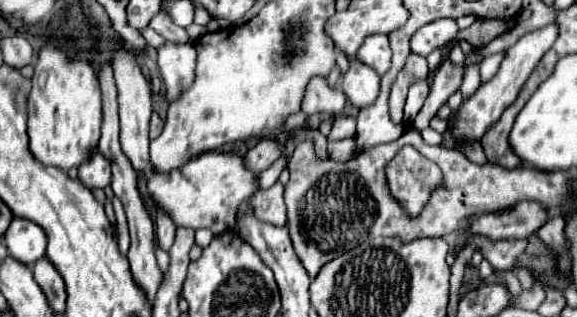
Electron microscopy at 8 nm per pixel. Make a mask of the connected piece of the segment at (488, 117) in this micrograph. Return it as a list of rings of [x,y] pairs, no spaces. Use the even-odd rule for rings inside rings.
[[[554,23],[546,25],[542,29],[536,29],[532,33],[526,33],[524,37],[520,37],[518,43],[512,45],[506,51],[506,57],[504,57],[498,73],[488,83],[482,83],[478,87],[478,91],[470,99],[466,99],[462,103],[462,107],[452,115],[452,135],[454,135],[454,139],[458,141],[458,145],[462,149],[464,149],[464,143],[480,141],[482,135],[500,119],[504,109],[518,97],[522,85],[526,83],[526,79],[530,77],[530,73],[538,65],[540,57],[554,45],[556,37],[558,37],[558,27]],[[474,97],[476,97],[476,105],[474,105]]]

